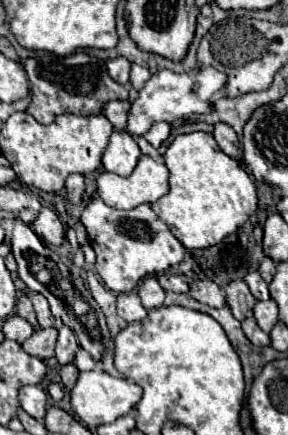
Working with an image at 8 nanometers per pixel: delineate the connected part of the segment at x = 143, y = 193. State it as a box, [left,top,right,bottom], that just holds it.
[97,156,169,210]

